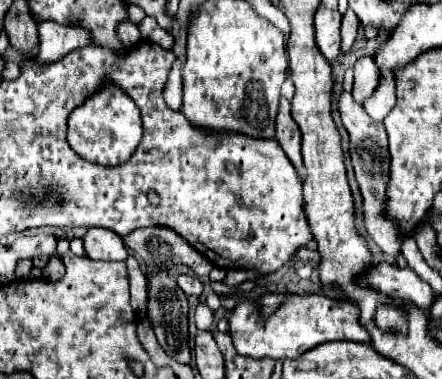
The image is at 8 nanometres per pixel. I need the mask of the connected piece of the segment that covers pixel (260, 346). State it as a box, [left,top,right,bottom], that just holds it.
[229,295,371,359]

